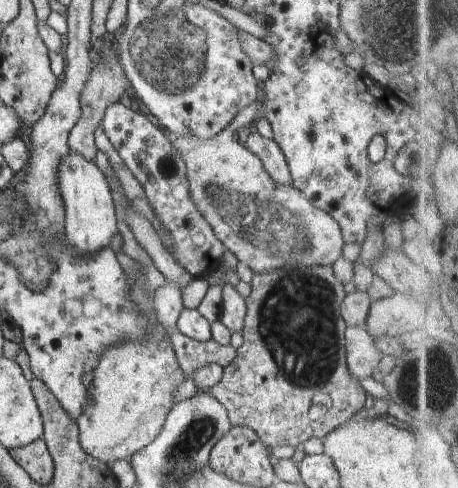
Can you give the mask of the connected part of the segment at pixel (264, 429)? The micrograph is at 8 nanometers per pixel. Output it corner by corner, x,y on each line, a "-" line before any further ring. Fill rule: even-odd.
297,264
296,267
276,267
276,269
272,269
272,271
266,271
266,273
254,273
254,277
249,284
251,285
251,293
245,298
247,313
242,331
244,343
242,347
237,349
236,358
232,361
232,364
229,364
223,369
220,383
216,383
214,387
207,391
210,395
214,395
216,400
220,399
220,404
226,409
231,423
250,427
264,446
271,447
279,443
280,447
283,445
290,446
299,451
299,447
302,447
310,438
317,437
324,439
328,433
340,427
341,424
345,424
354,416
356,409
364,408
365,401
368,399
365,390
356,387
356,383
359,381
358,378
354,381
354,391
352,391
352,375
347,369
344,345
345,328
347,326
341,317
341,307
346,295
345,290
342,283
336,279
332,265
306,266
305,264

